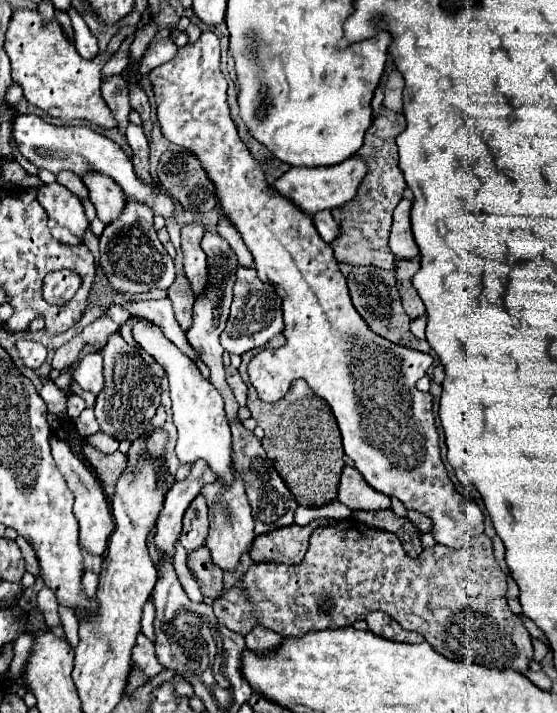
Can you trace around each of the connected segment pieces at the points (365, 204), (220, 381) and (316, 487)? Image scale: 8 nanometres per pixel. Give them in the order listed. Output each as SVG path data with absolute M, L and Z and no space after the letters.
M380 108L380 114L372 120L370 128L364 136L364 146L358 150L358 158L366 162L368 172L356 192L356 196L332 210L334 220L340 224L340 236L330 244L338 262L358 264L358 266L378 266L384 270L394 268L394 254L388 248L388 234L392 224L392 210L402 200L402 192L406 190L406 180L402 170L398 168L398 148L394 144L396 136L404 132L406 118L400 112L392 112L388 108Z
M210 228L204 232L204 238L202 238L202 250L206 252L208 256L208 270L210 270L210 286L206 290L206 294L194 304L194 322L192 322L192 328L186 332L186 338L188 342L192 344L192 348L200 354L202 362L210 368L212 376L210 376L210 382L216 386L216 390L222 394L224 398L224 404L226 404L226 416L228 420L238 420L238 402L234 398L234 392L232 388L228 386L226 382L226 374L224 374L224 366L222 366L222 344L218 340L218 336L222 334L224 326L226 326L226 320L228 320L228 314L230 314L230 302L232 302L232 288L234 288L234 274L236 274L236 268L238 268L238 260L236 260L236 254L232 252L232 248L228 246L226 240L222 240L218 234L216 234L216 228Z
M248 350L246 354L242 354L238 370L248 386L248 410L252 412L252 418L256 418L258 426L262 426L266 432L266 436L262 438L262 446L268 458L274 462L276 472L282 476L300 506L320 508L334 502L338 498L340 472L344 468L344 450L342 436L328 402L316 396L303 379L295 380L290 392L280 402L268 404L260 400L247 373L248 362L254 354L256 350Z

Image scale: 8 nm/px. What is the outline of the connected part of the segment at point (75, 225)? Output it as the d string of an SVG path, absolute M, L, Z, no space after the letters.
M46 184L38 188L38 202L44 206L50 218L54 218L60 226L68 228L74 236L84 240L90 222L84 216L84 208L68 188L62 184Z

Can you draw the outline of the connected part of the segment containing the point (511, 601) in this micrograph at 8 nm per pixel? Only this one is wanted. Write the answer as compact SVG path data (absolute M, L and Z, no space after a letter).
M510 574L506 576L506 584L508 584L508 596L506 596L508 606L510 606L516 614L520 614L520 612L522 612L522 608L520 608L520 602L518 602L518 586L516 586L516 582L512 580L512 576L510 576Z

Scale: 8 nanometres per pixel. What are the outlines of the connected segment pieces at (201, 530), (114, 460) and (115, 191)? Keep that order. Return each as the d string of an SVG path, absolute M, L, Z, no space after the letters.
M198 494L184 514L184 530L180 536L180 544L186 548L186 552L192 552L204 544L206 534L208 534L208 508L204 496Z
M84 446L84 456L88 458L94 472L98 476L104 476L104 492L108 492L108 496L114 494L116 480L120 478L122 470L126 468L126 454L122 454L120 450L114 454L102 454L102 452L94 450L92 446Z
M92 174L92 176L84 176L82 180L88 186L90 200L96 206L98 218L104 224L112 224L114 220L118 220L120 212L124 212L126 206L126 196L122 188L116 182L112 182L108 176Z

